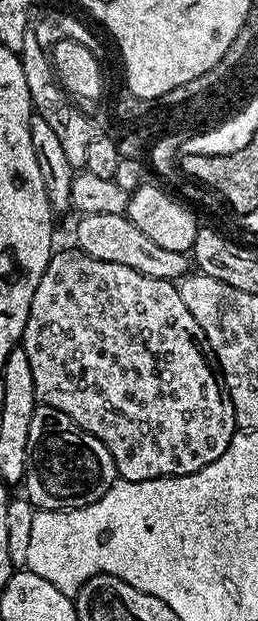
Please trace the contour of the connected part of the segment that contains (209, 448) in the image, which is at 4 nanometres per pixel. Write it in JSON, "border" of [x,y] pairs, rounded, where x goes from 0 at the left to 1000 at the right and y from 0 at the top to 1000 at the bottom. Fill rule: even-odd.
{"border":[[[295,399],[225,401],[167,438],[167,451],[151,451],[151,464],[136,464],[136,477],[120,477],[120,496],[105,502],[105,522],[81,536],[74,557],[105,567],[105,581],[120,585],[120,605],[136,612],[136,638],[147,649],[275,670],[302,689],[399,713],[415,728],[430,728],[465,775],[690,770],[713,763],[771,760],[802,754],[802,747],[849,741],[849,734],[880,728],[880,715],[895,715],[907,699],[922,697],[903,652],[872,628],[872,617],[857,614],[802,548],[787,541],[787,528],[771,528],[725,490],[709,490],[709,477],[694,477],[686,461],[651,448],[605,448],[554,438],[523,438],[523,432],[492,432],[492,425],[368,419]]]}

